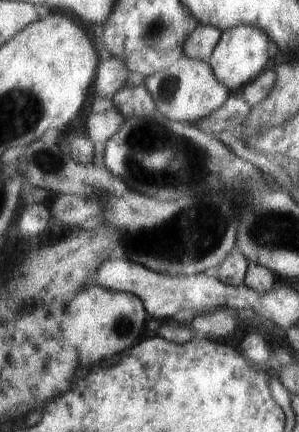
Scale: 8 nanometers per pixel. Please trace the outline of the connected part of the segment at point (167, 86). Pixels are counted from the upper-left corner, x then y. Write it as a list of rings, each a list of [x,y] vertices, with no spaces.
[[[185,56],[170,68],[148,77],[145,84],[153,94],[159,111],[177,122],[194,125],[201,118],[207,118],[219,108],[223,108],[225,102],[233,95],[230,87],[219,80],[210,62],[193,60]]]

